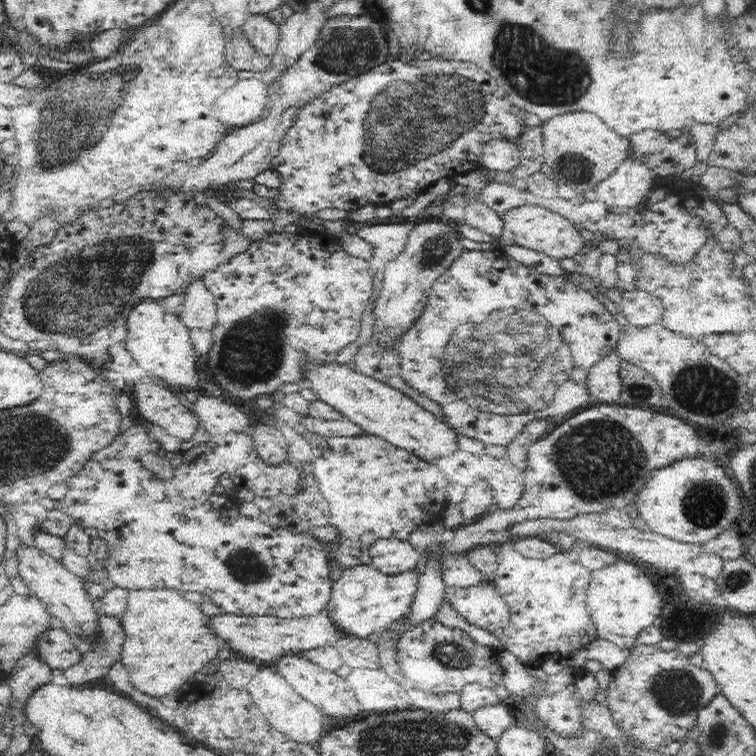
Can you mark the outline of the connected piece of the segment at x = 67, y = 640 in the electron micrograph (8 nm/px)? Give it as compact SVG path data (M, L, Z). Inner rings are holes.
M55 624L38 641L40 655L58 676L78 661L78 652L69 632Z

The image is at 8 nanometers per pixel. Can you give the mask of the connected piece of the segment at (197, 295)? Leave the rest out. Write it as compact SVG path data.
M196 275L184 290L184 304L179 319L204 339L217 320L217 305L213 294Z

